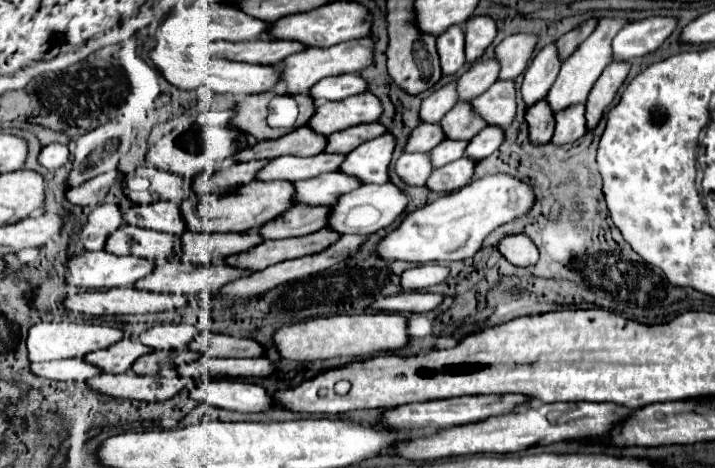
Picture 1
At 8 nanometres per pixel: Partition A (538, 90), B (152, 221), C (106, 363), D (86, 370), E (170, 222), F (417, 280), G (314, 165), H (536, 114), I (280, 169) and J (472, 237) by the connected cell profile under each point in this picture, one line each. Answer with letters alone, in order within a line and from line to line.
A
B E
C
D
F
G I
H
J

